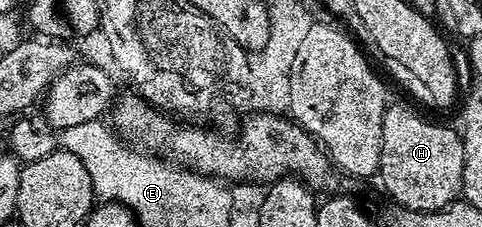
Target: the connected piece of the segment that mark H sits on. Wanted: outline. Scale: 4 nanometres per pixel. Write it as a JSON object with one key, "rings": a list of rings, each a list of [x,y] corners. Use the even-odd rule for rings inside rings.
{"rings":[[[388,105],[383,114],[381,128],[381,160],[379,161],[378,181],[383,181],[387,194],[404,210],[440,210],[456,201],[463,193],[462,174],[465,168],[466,154],[463,151],[463,139],[460,131],[450,130],[439,122],[430,122],[422,118],[415,110],[407,106]]]}

